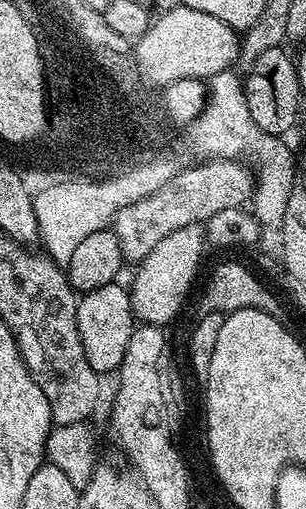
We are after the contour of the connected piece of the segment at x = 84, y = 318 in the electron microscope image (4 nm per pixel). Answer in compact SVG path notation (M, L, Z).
M116 281L103 288L95 288L89 294L81 294L77 304L79 340L83 340L87 364L91 364L95 373L102 376L108 376L109 373L112 375L120 370L135 325L128 289L121 285L120 281Z

